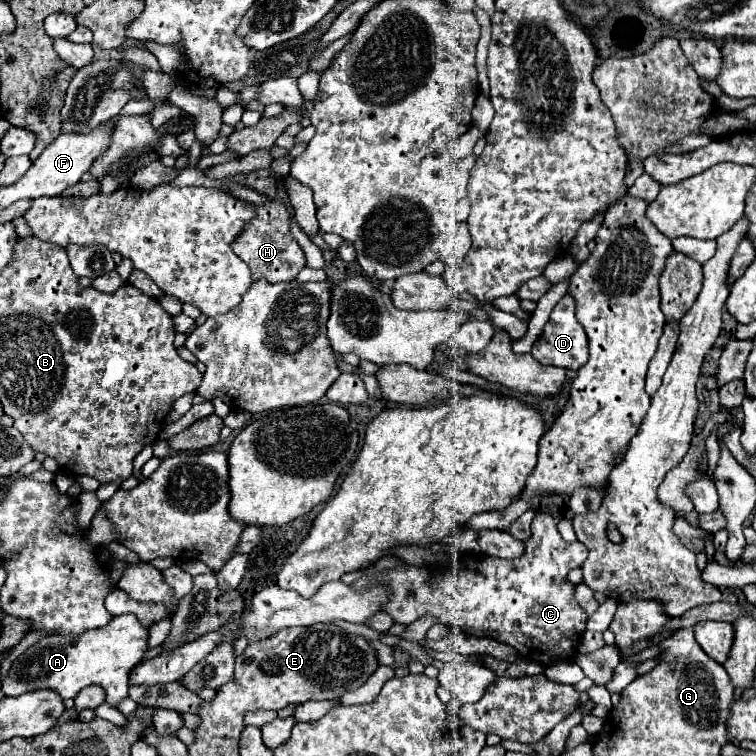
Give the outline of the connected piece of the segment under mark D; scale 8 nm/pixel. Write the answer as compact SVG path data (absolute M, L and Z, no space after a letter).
M564 295L558 301L558 305L554 307L548 323L544 325L540 337L536 339L536 343L532 347L532 355L534 355L534 359L538 359L544 365L556 365L556 367L572 369L572 371L578 371L580 367L586 365L586 361L588 361L588 339L586 339L582 325L578 323L578 319L574 315L574 299L570 295Z

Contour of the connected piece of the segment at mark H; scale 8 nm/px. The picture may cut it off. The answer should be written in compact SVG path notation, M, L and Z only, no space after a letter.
M266 201L266 205L256 207L256 217L246 225L246 229L238 235L232 249L234 253L248 265L252 279L266 279L270 283L284 283L296 279L298 271L306 265L304 253L300 245L290 235L290 215L282 203Z

